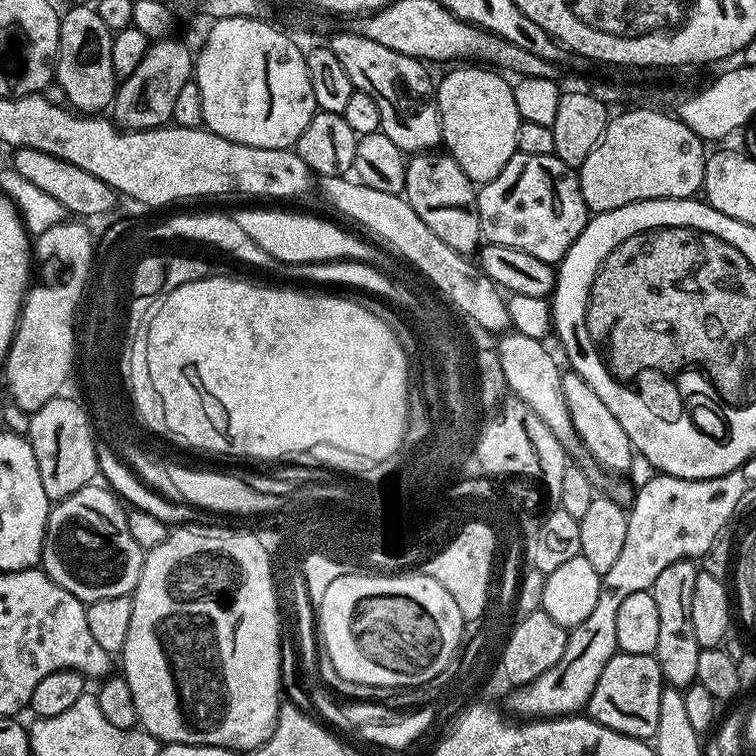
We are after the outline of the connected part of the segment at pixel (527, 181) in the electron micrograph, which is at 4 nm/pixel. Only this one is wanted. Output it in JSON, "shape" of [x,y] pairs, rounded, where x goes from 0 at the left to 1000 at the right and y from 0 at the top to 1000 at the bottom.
{"shape":[[[680,202],[675,214],[664,220],[664,230],[646,243],[634,245],[630,255],[630,282],[635,290],[636,313],[647,323],[675,325],[690,331],[706,341],[731,352],[746,343],[749,331],[770,310],[778,296],[780,282],[767,255],[767,234],[750,217],[743,216],[734,204]]]}

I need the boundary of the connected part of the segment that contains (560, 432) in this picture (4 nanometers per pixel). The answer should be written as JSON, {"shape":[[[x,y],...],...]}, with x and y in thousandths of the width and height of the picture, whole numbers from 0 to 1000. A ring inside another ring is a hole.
{"shape":[[[681,437],[668,438],[660,450],[661,456],[655,458],[653,467],[664,481],[663,495],[669,500],[671,517],[681,528],[696,532],[696,537],[706,542],[706,548],[728,566],[728,574],[733,574],[733,579],[738,579],[738,585],[747,594],[757,595],[757,591],[763,591],[762,570],[743,526],[743,487],[735,483],[734,474],[725,467],[724,454],[720,450],[696,447],[696,442]]]}

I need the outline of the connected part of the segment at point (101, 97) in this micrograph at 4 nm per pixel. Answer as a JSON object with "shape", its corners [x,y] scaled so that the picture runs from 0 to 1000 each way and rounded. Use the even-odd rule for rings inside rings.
{"shape":[[[106,5],[79,22],[79,70],[74,74],[71,106],[85,120],[83,131],[107,149],[132,151],[148,142],[156,112],[148,81],[149,46],[140,29],[130,24],[126,9]]]}

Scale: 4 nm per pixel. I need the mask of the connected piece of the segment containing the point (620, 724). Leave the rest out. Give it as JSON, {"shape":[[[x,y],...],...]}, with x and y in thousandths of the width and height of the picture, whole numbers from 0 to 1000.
{"shape":[[[816,860],[807,876],[802,876],[796,897],[791,897],[791,907],[786,907],[786,918],[780,918],[776,946],[817,971],[861,980],[870,966],[872,926],[880,909],[881,901],[866,866]]]}

